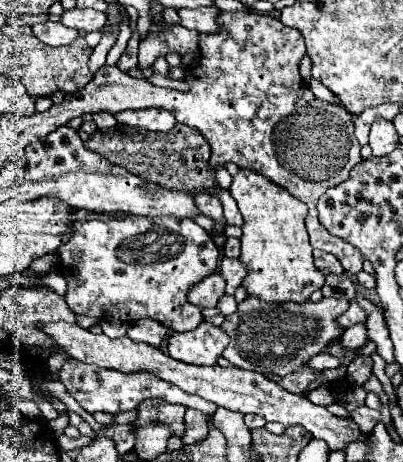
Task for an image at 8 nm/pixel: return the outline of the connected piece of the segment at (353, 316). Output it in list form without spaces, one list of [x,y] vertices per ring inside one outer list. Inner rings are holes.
[[[351,301],[351,307],[343,313],[343,315],[339,315],[337,317],[337,323],[341,323],[341,327],[349,327],[349,325],[353,325],[353,323],[361,323],[361,321],[365,321],[365,311],[355,303],[355,301]]]

